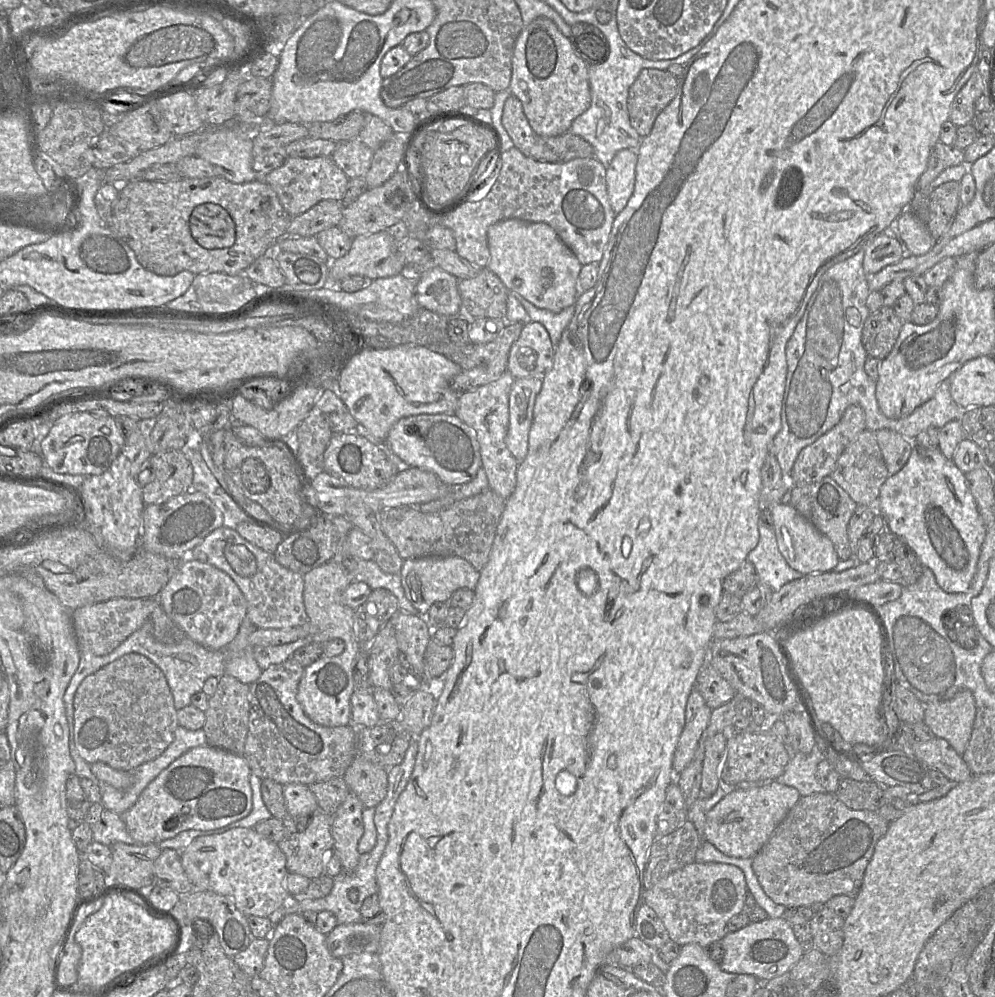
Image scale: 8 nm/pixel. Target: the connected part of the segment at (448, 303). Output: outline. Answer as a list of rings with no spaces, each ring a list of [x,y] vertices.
[[[438,266],[423,269],[416,285],[416,300],[421,307],[447,316],[458,315],[462,309],[462,300],[458,291],[459,279]]]

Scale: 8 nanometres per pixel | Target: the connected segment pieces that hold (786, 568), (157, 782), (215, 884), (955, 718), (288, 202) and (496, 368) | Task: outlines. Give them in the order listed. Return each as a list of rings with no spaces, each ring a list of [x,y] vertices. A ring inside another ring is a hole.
[[[759,519],[758,530],[758,544],[746,560],[754,565],[758,581],[777,592],[786,583],[802,578],[803,574],[792,569],[780,553],[773,526]]]
[[[210,746],[195,747],[165,768],[142,791],[136,803],[122,814],[134,844],[159,844],[187,830],[214,830],[248,816],[252,810],[251,770],[242,755]]]
[[[232,828],[221,834],[197,837],[180,852],[182,867],[197,890],[211,891],[230,898],[245,916],[269,918],[278,908],[290,902],[286,890],[286,857],[278,844],[261,836],[254,828]]]
[[[968,689],[959,691],[953,698],[924,704],[924,722],[936,737],[947,740],[954,750],[963,755],[971,737],[976,716],[976,704],[972,692]]]
[[[314,157],[314,158],[287,158],[284,164],[271,171],[266,176],[260,176],[277,194],[280,203],[285,211],[291,216],[300,215],[322,200],[343,201],[349,178],[337,166],[331,157]]]
[[[521,322],[510,323],[496,339],[488,343],[476,344],[470,342],[468,344],[457,344],[450,340],[448,343],[437,343],[428,348],[446,356],[461,367],[460,373],[453,378],[451,384],[453,390],[461,393],[495,381],[507,371],[510,348],[518,339],[522,328],[523,323]]]

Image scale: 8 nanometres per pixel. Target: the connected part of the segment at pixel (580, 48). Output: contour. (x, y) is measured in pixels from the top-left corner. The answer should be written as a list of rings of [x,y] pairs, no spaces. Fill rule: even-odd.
[[[588,23],[571,26],[569,37],[572,48],[587,66],[604,63],[610,54],[610,47],[602,32]]]

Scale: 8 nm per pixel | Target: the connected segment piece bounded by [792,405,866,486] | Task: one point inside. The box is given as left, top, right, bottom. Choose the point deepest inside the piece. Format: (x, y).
(814, 462)

